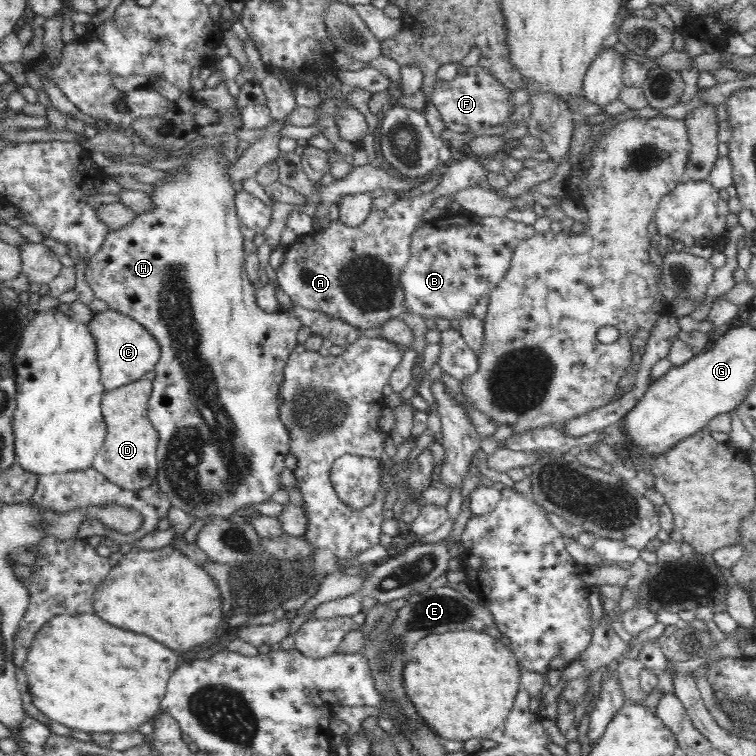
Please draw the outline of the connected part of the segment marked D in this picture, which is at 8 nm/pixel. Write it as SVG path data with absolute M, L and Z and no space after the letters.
M142 377L130 384L107 390L101 400L101 411L106 421L107 435L104 446L93 458L93 467L108 481L126 490L140 490L156 480L158 431L148 418L148 400L153 381Z

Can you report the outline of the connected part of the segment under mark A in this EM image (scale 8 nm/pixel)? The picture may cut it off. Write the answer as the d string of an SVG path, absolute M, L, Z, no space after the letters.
M470 158L449 163L448 172L431 192L409 200L397 200L386 210L376 210L360 226L347 226L341 220L334 220L330 228L312 231L298 237L285 251L284 260L277 268L276 276L280 290L289 296L294 305L307 310L322 312L331 318L338 318L358 329L381 328L392 318L400 317L407 311L405 294L400 285L400 274L410 260L411 245L418 223L424 220L424 214L433 207L433 201L442 196L451 196L460 190L479 187L481 182L488 182L489 172Z

